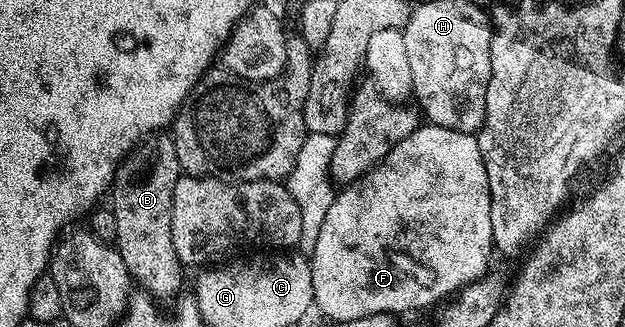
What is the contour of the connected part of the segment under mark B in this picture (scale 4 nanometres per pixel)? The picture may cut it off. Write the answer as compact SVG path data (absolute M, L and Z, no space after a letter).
M157 132L143 139L117 166L110 190L110 209L118 224L114 245L132 275L133 283L140 285L141 282L147 293L161 299L179 295L186 274L185 267L178 260L178 252L174 252L174 236L170 236L172 193L174 184L178 184L181 177L174 140L167 133Z

